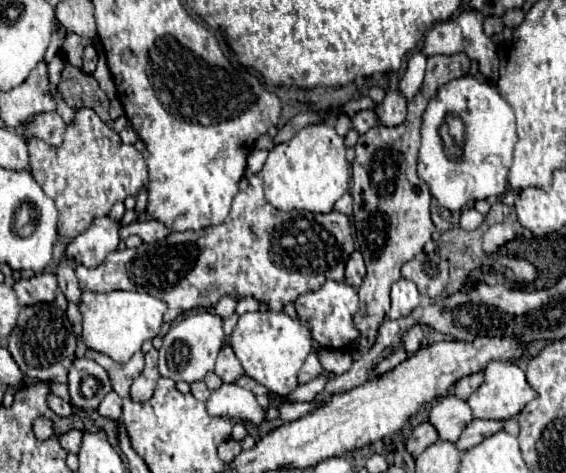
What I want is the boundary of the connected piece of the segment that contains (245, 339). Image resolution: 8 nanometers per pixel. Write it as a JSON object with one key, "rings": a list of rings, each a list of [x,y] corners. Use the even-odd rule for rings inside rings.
{"rings":[[[258,310],[242,314],[230,334],[230,346],[242,362],[244,372],[278,396],[288,396],[298,386],[298,370],[302,368],[306,356],[314,352],[312,332],[308,324],[300,318],[286,316],[284,310]]]}

